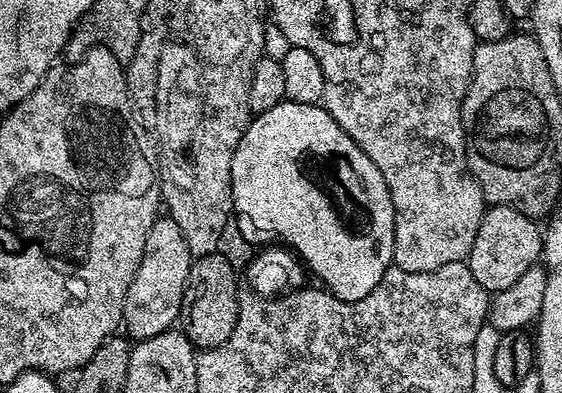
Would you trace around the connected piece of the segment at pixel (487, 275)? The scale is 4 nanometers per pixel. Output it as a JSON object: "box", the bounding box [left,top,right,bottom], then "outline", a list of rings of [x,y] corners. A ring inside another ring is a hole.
{"box":[466,205,544,295],"outline":[[[492,205],[485,208],[482,223],[478,223],[478,235],[474,235],[474,247],[470,247],[466,264],[482,283],[489,295],[498,291],[506,291],[530,267],[541,260],[544,251],[542,229],[533,218],[522,215],[522,211],[514,211],[514,207]]]}

